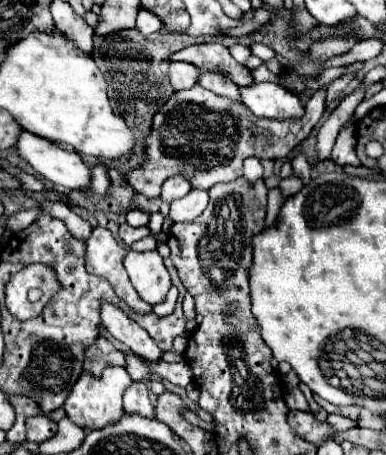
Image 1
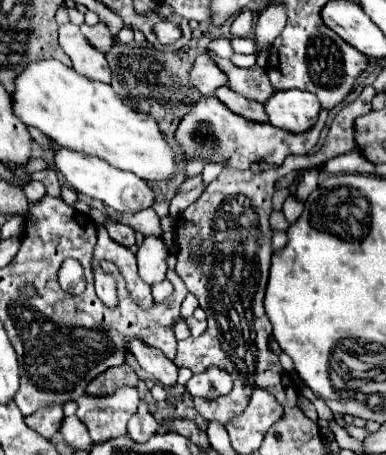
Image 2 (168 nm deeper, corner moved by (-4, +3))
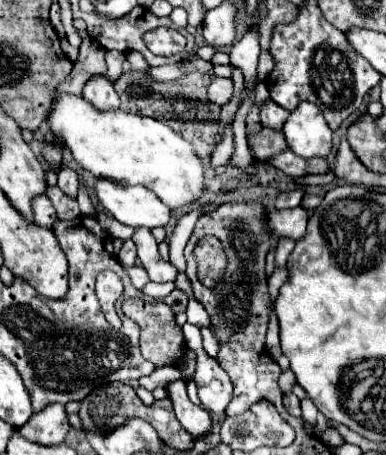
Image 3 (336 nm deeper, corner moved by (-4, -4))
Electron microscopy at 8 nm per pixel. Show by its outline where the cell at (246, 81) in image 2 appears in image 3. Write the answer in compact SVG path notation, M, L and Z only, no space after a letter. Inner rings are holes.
M267 101L263 107L261 107L261 123L265 127L275 127L275 131L281 131L283 127L283 121L287 121L287 115L289 111L279 107L277 103L273 101Z

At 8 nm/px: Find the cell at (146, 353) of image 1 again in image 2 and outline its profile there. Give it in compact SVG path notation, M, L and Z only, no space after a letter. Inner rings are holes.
M129 340L127 348L133 352L139 366L151 376L155 376L159 384L173 386L177 382L177 366L173 364L173 360L163 356L163 352L159 352L157 348L147 348L143 340Z

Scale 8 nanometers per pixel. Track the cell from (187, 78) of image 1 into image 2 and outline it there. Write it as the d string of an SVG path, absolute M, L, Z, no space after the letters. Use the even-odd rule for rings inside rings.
M199 54L191 68L191 84L203 96L209 96L215 92L215 88L227 84L227 76L215 66L215 62L207 54Z

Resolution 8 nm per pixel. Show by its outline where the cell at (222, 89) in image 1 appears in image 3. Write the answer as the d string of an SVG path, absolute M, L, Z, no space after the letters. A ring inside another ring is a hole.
M263 127L261 133L249 137L249 145L253 147L257 161L261 161L261 163L267 163L275 155L279 155L279 151L289 149L287 139L283 139L283 133L267 129L267 127Z

